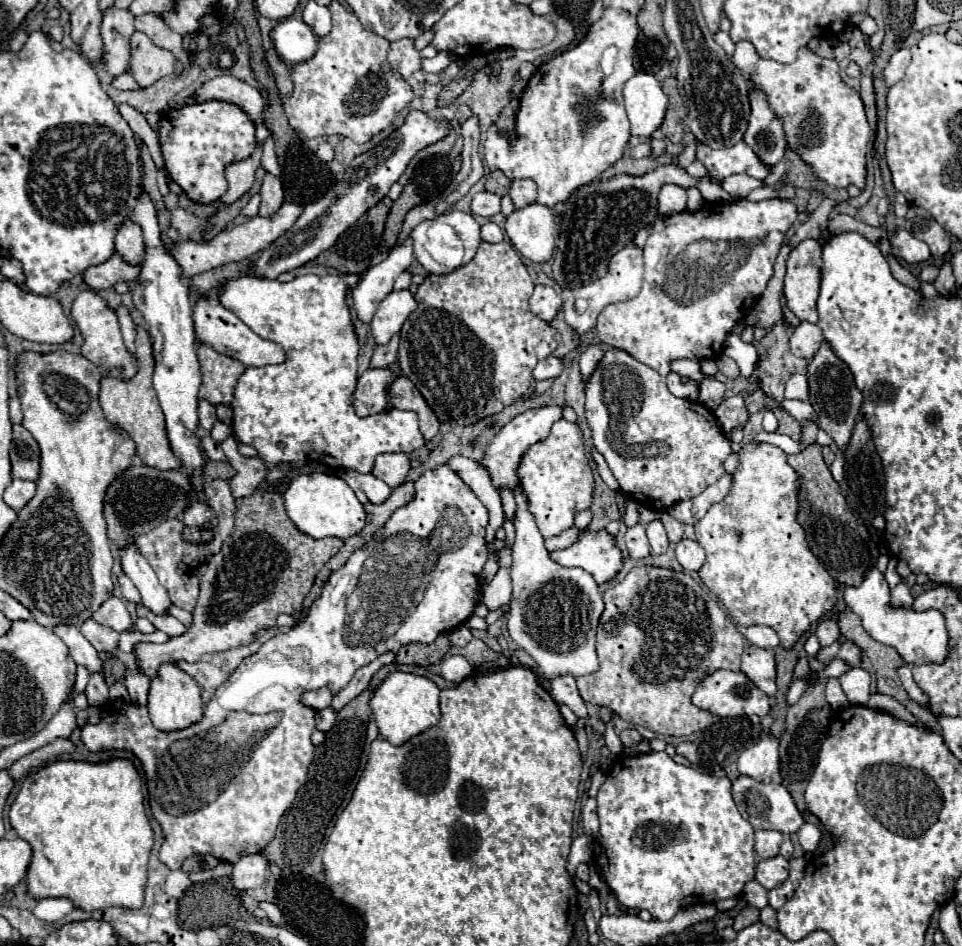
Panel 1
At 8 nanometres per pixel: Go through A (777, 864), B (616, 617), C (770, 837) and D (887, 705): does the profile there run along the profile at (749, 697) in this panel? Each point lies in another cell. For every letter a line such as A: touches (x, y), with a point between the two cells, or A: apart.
A: apart
B: touches (699, 683)
C: apart
D: apart

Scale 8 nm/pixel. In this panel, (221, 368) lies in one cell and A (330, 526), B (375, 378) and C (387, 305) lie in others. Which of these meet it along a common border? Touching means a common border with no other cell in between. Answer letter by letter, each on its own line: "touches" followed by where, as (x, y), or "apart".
A: apart
B: apart
C: apart

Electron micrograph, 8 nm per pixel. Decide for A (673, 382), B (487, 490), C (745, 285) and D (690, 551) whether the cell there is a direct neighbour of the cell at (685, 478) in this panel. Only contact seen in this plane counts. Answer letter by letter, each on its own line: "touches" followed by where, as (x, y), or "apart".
A: touches (675, 395)
B: apart
C: touches (640, 362)
D: apart

